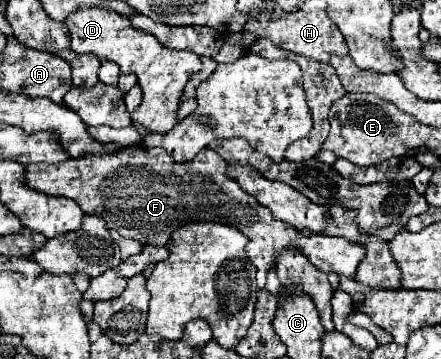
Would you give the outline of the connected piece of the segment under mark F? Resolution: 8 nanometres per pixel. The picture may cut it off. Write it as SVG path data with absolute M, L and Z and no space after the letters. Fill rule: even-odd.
M131 145L115 155L85 155L83 159L71 159L57 165L31 165L27 167L27 185L47 195L61 195L77 201L87 215L103 217L107 229L115 229L119 235L137 239L143 245L163 247L169 243L169 237L177 227L191 221L219 221L233 225L249 237L247 257L257 267L259 289L265 287L267 271L275 265L279 251L287 245L299 247L317 269L351 279L355 279L355 271L365 257L365 247L361 243L329 235L303 237L297 229L271 219L267 207L251 199L237 181L225 175L225 161L211 149L201 149L195 159L177 163L159 147L149 149Z

